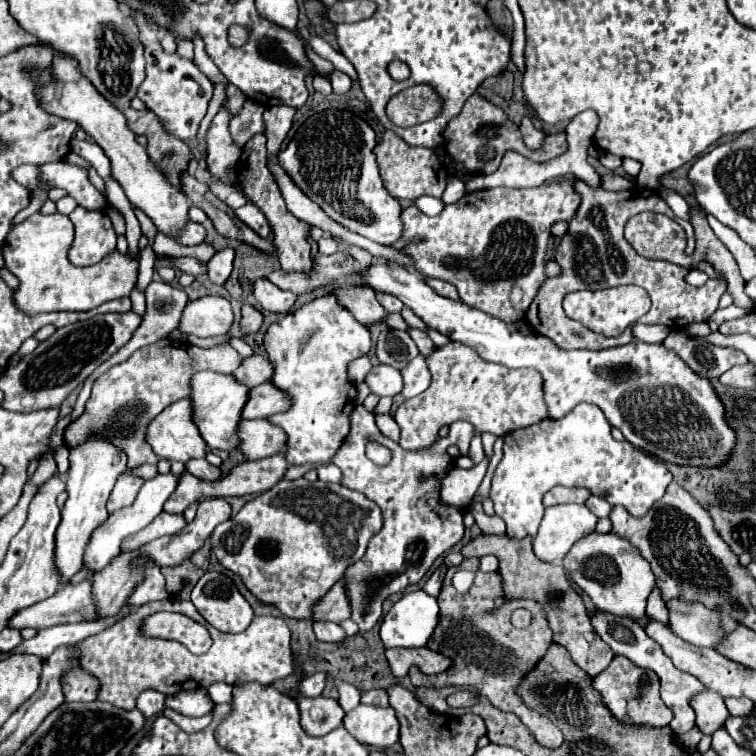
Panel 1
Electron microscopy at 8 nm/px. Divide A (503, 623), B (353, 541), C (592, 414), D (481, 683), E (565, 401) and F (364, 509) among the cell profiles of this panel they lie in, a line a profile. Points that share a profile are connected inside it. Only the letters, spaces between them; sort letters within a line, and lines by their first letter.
A D
B F
C
E

